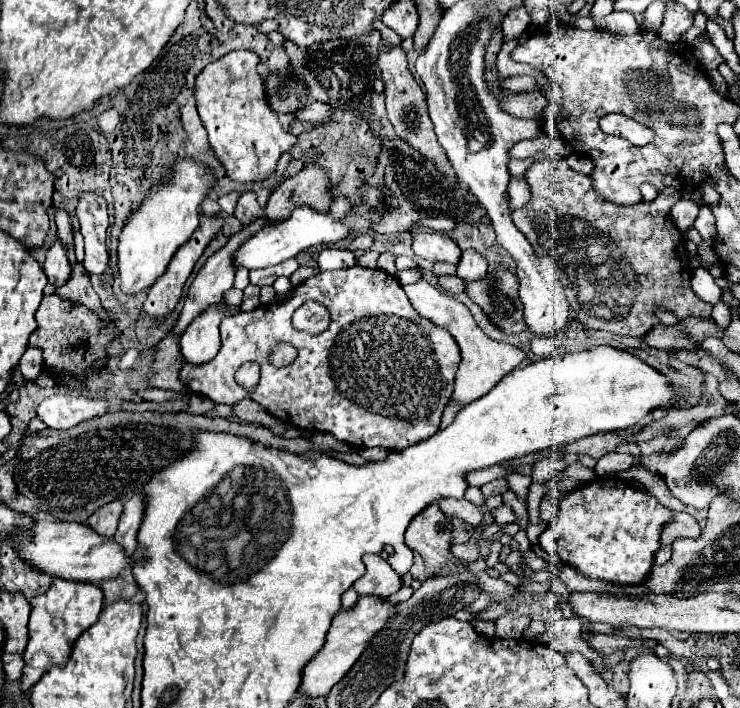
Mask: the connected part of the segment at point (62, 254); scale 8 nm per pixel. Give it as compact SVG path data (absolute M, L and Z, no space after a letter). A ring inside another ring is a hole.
M59 236L51 242L49 250L45 250L45 264L43 270L51 282L63 286L71 274L71 264L67 260L67 244L59 240Z

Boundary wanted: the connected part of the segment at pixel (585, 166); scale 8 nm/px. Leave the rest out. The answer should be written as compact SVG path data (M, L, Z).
M583 154L571 155L567 158L567 163L573 171L578 173L591 174L591 170L593 170L593 162Z

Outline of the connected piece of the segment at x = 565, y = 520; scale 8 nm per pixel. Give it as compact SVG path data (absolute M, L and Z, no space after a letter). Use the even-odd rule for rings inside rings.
M599 478L581 484L573 492L559 498L559 514L555 516L553 529L546 529L539 536L539 546L548 556L557 556L559 560L563 560L563 564L571 566L587 578L615 584L639 584L651 572L653 556L659 550L661 526L671 520L671 514L673 512L661 506L649 492L631 488L623 480Z

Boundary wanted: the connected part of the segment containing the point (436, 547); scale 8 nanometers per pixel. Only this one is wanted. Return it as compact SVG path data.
M429 504L425 512L419 512L411 520L405 532L405 544L425 558L429 576L453 570L453 566L457 566L451 554L451 528L447 526L449 520L439 506Z

